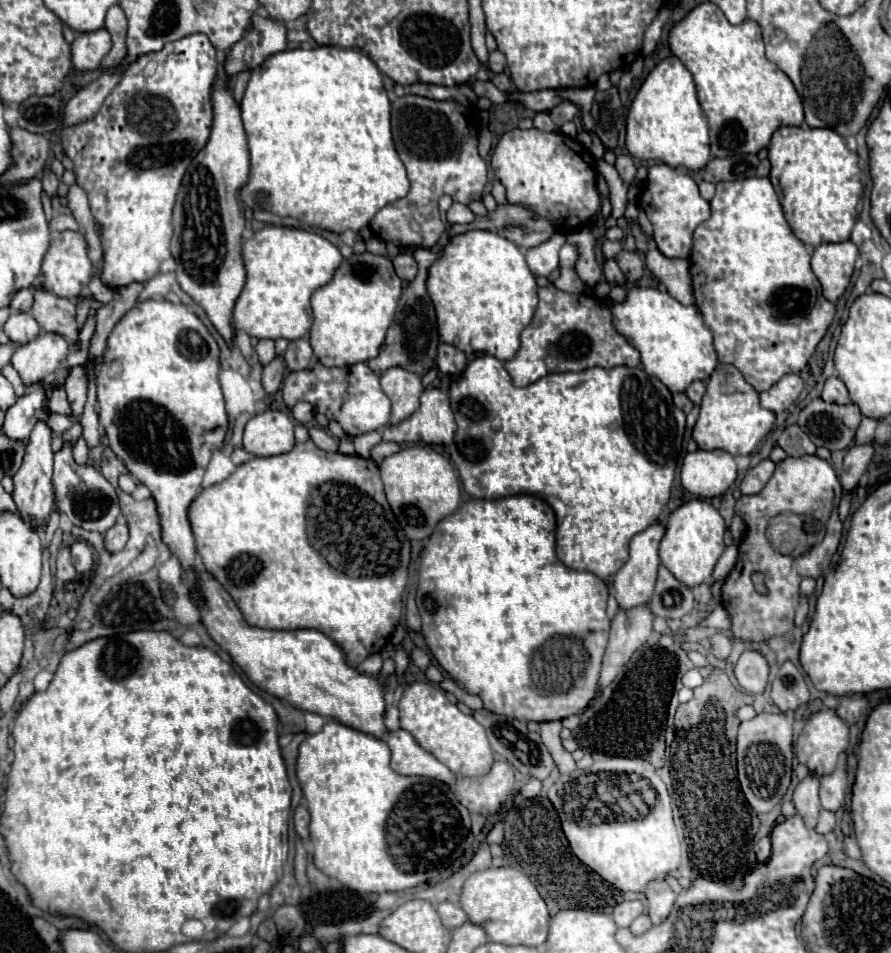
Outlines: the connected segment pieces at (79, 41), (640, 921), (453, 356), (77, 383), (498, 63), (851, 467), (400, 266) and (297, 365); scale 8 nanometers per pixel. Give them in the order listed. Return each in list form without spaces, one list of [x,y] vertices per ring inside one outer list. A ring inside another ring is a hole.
[[[105,28],[95,32],[77,34],[71,42],[71,60],[77,70],[95,70],[99,68],[103,56],[111,50],[111,36]]]
[[[641,914],[637,920],[633,920],[633,924],[629,926],[629,930],[631,930],[635,936],[639,936],[639,934],[645,934],[651,926],[653,926],[653,924],[651,924],[649,916],[647,916],[647,914]]]
[[[441,342],[439,344],[439,354],[437,354],[437,366],[443,374],[461,374],[467,366],[467,358],[465,352],[461,352],[459,348]]]
[[[77,366],[77,368],[71,370],[63,388],[67,392],[67,400],[69,400],[69,406],[71,406],[69,420],[77,422],[81,418],[81,412],[83,412],[83,406],[85,406],[85,400],[87,400],[87,376],[85,376],[83,366]]]
[[[499,50],[489,52],[489,70],[497,74],[497,72],[503,72],[503,68],[505,68],[505,56]]]
[[[855,444],[847,450],[845,462],[843,462],[843,474],[841,474],[841,484],[845,490],[853,490],[867,470],[867,464],[871,462],[875,454],[875,444]]]
[[[397,254],[393,258],[393,266],[397,276],[401,276],[403,280],[413,280],[417,274],[417,262],[411,254]]]
[[[305,338],[291,340],[285,350],[285,364],[289,370],[305,370],[311,364],[311,344]]]

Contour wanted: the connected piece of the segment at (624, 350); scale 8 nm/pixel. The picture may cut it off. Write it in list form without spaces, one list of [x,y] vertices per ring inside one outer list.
[[[553,284],[539,288],[537,294],[539,294],[539,306],[535,310],[533,322],[521,332],[521,348],[513,360],[505,362],[505,370],[509,372],[513,384],[527,386],[551,372],[579,372],[579,370],[593,368],[593,366],[601,366],[601,368],[639,366],[639,352],[613,328],[611,310],[607,304],[599,302],[597,298],[593,298],[589,294],[561,292]]]

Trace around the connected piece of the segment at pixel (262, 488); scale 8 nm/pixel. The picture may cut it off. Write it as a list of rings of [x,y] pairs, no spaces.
[[[311,440],[303,444],[295,444],[291,452],[279,454],[279,456],[267,456],[267,458],[253,458],[241,466],[223,482],[209,486],[197,494],[197,500],[189,506],[189,524],[193,528],[197,552],[201,556],[201,562],[205,570],[231,594],[235,604],[245,616],[245,622],[257,628],[269,628],[269,630],[297,630],[297,628],[313,628],[329,636],[341,650],[345,652],[347,664],[357,668],[367,656],[381,652],[385,644],[389,642],[389,636],[393,634],[399,618],[401,618],[401,598],[403,590],[407,586],[407,566],[409,566],[409,540],[403,532],[403,528],[397,524],[385,494],[383,484],[379,478],[379,468],[371,458],[361,456],[345,456],[341,452],[325,452],[319,450]]]

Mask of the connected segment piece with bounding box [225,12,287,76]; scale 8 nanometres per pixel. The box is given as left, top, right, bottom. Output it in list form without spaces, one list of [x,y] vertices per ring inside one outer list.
[[[253,14],[251,30],[229,48],[225,56],[225,72],[229,76],[239,74],[245,68],[261,66],[269,54],[283,52],[287,48],[287,30],[271,18],[263,18],[261,14]]]

